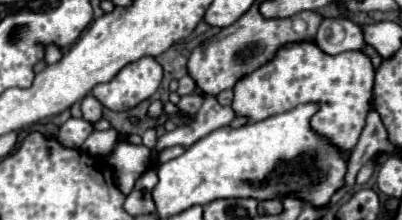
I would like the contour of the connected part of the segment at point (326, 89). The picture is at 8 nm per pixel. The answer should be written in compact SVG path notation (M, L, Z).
M292 43L282 47L270 63L234 85L232 107L238 115L246 115L254 123L310 101L322 103L320 111L312 117L312 129L328 137L340 151L350 153L364 129L372 87L374 69L364 53L346 51L332 57L322 53L316 43Z

